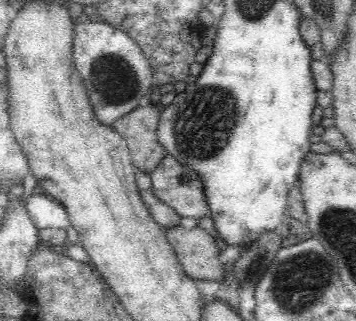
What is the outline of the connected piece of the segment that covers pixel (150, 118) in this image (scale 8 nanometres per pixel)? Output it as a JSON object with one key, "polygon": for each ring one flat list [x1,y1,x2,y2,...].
{"polygon":[[146,104,115,120,111,128,126,141,132,166,139,172,151,173,166,156,166,151,156,140,156,127,160,112,154,105]]}

